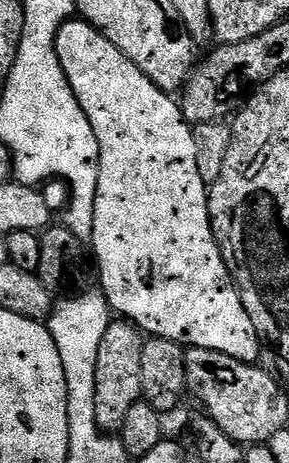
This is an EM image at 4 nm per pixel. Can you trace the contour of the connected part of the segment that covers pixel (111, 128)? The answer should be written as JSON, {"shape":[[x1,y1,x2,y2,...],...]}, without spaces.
{"shape":[[71,20,58,29,56,56,60,60,60,68,64,68,64,76,68,76,68,84,80,108,84,108,84,116,88,116,88,124,92,124,92,132,96,132,96,144,100,144,100,160,98,161,100,180,96,188,96,220,92,235,92,243,94,242,92,258,93,261,94,258,98,261,98,278,102,281,100,289,111,311,133,322,143,335,172,340,180,343,183,348,191,346,208,348,216,352,224,352,224,356,232,356,241,362,257,363,259,361,258,350,260,351,258,333,256,328,252,328,252,320,248,320,248,312,244,312,244,304,238,295,238,287,231,280,218,242,214,239,208,212,208,184,200,176,200,168,196,168,194,131,190,123,184,120,181,105,175,99,173,102,170,99,173,97,167,91,160,89,147,74,140,72,140,68,136,68,136,64,132,64,132,60,128,60,128,56,124,56,124,52,120,52,116,44,112,44,112,40,108,40,95,26,85,20]]}

